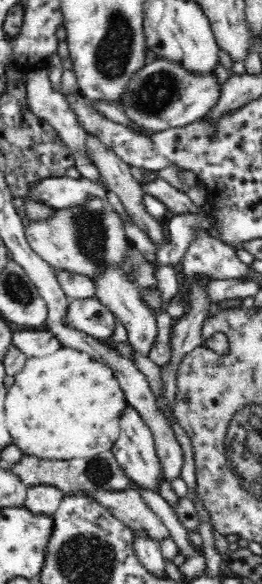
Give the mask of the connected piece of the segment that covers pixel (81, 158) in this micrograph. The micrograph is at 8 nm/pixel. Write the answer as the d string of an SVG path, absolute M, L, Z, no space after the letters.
M46 69L38 70L34 72L28 72L27 81L25 86L27 89L27 100L31 112L34 115L45 119L50 126L56 129L56 132L60 135L60 140L64 142L67 148L72 152L73 155L73 165L80 172L80 175L86 179L97 179L97 181L103 181L98 168L90 161L88 155L85 152L85 140L87 139L87 132L82 128L82 124L76 115L76 112L71 108L70 102L67 97L60 92L54 92L52 86L50 86L50 80L48 79L48 72Z

